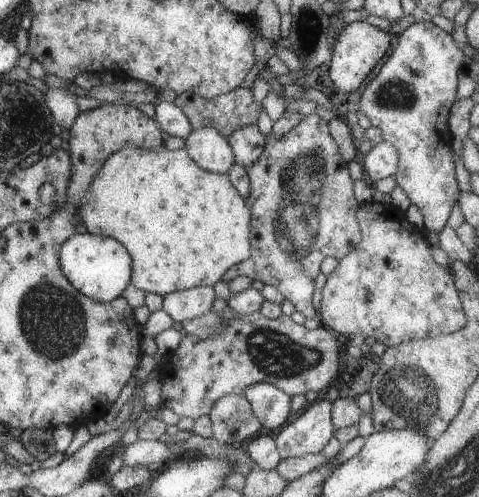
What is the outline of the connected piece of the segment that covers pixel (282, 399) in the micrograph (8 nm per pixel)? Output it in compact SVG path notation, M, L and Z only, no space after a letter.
M254 384L246 390L244 396L265 432L270 433L282 426L292 415L292 397L272 384Z

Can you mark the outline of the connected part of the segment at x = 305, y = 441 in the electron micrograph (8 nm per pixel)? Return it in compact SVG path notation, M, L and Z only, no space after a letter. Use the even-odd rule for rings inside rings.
M322 396L304 410L304 414L296 418L296 421L282 428L275 441L280 459L321 453L334 433L332 408L333 404Z

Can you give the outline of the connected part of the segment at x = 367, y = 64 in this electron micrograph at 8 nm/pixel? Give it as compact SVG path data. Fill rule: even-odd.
M360 21L350 23L338 32L335 39L337 42L334 44L332 58L328 62L330 80L340 91L354 92L364 84L364 80L374 70L378 60L384 58L386 50L390 48L392 36L366 21Z

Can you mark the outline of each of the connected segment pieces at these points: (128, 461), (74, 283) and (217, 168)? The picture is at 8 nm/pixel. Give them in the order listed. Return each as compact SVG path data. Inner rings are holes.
M136 440L134 444L127 446L124 453L122 453L123 466L136 466L150 464L162 464L171 462L172 452L168 448L166 442L158 440Z
M72 234L62 244L59 253L60 266L70 285L92 301L110 303L121 297L131 285L132 260L126 248L109 237Z
M214 128L194 129L185 142L187 154L203 170L228 175L230 168L236 163L227 138Z

